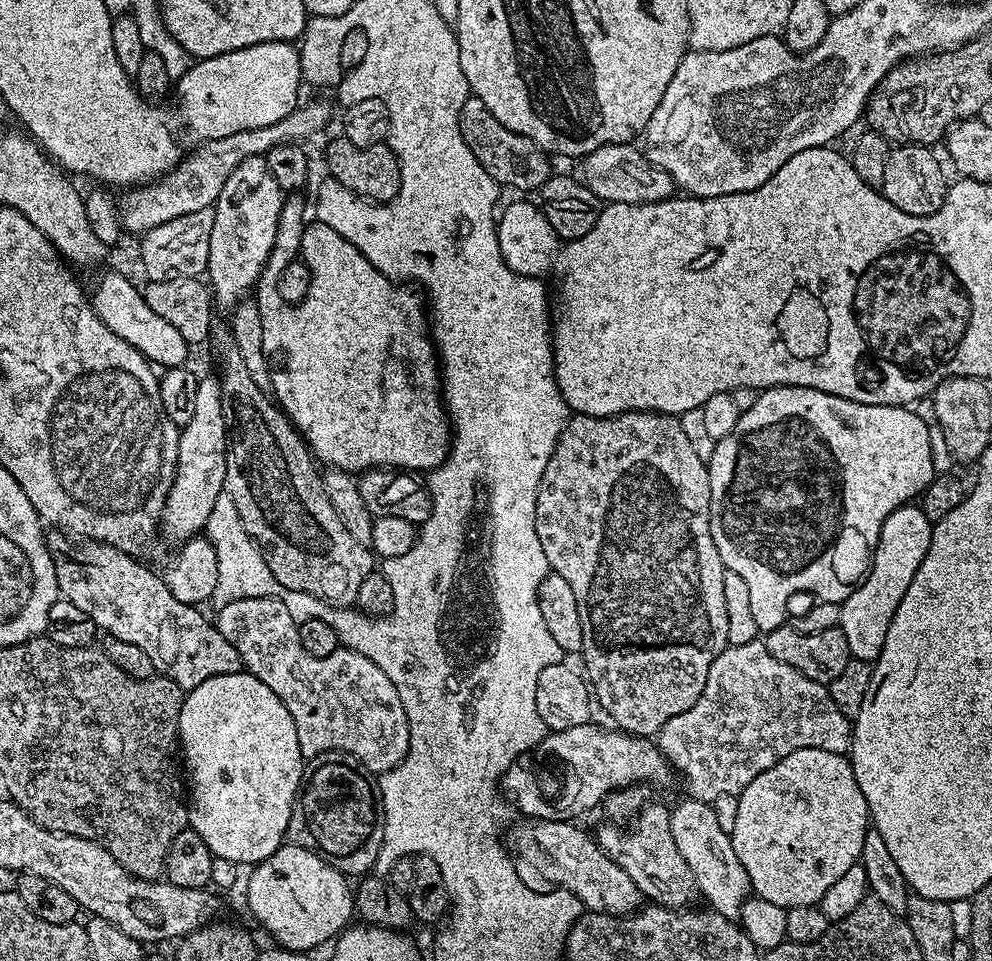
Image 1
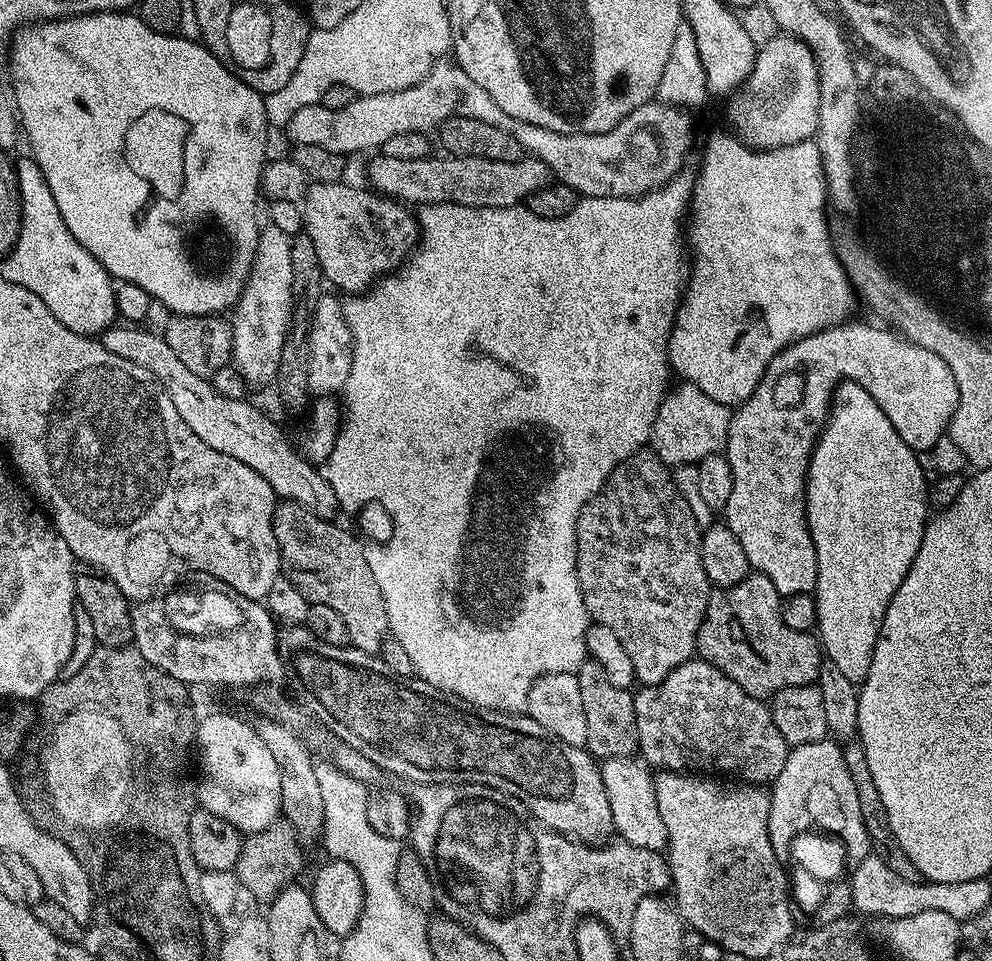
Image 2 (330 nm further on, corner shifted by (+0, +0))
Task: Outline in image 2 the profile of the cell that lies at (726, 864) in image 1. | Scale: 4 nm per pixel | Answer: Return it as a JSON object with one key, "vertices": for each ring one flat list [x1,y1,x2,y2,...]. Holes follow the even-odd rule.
{"vertices":[[614,758,603,761,600,764,600,773,602,782,606,786,606,798,610,798,612,827,615,835,623,843,663,853,668,835,666,826,662,822,662,814,658,814,658,798,653,773,636,758]]}

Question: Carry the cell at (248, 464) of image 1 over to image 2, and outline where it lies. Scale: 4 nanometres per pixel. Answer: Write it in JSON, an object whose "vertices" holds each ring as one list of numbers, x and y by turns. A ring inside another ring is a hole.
{"vertices":[[280,500,272,515,272,521,283,575,287,576,290,582,294,582,294,586,298,586,302,598,306,598,309,604,331,606,342,617,346,622,346,630,350,634,351,647,363,652,379,653,382,642,390,636,388,615,386,602,382,602,382,590,378,590,378,582,374,582,374,574,370,574,370,562,365,545,359,539,356,541,346,529,332,524,336,522,307,512,293,500]]}

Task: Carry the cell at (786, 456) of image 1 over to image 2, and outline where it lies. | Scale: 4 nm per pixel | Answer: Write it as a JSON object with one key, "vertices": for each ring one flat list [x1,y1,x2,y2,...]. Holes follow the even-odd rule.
{"vertices":[[852,323,823,328,781,350,765,370,754,394,750,394,750,398,746,398,746,402,739,404,732,412,726,455,734,474,734,486,722,516,728,528,734,530,734,538,742,542,742,550,746,550,746,558,753,569,766,574,781,597,811,593,816,587,818,558,814,554,814,542,808,529,808,515,804,512,804,479,808,477,812,447,824,430,828,410,832,406,832,395,836,393,840,382,858,382,858,386,862,386,862,390,866,390,866,394,870,394,870,398,882,406,882,414,890,418,890,426,898,430,902,442,906,442,906,446,918,454,931,453,935,443,947,433,954,410,958,410,960,405,958,382,954,382,950,366,946,366,946,362,942,362,934,350,926,350,910,342,891,327]]}

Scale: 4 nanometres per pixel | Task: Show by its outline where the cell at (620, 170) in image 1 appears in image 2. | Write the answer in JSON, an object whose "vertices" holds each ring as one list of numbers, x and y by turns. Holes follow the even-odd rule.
{"vertices":[[382,154,373,155,372,158,368,164,367,183,377,193,399,198,409,205,416,204,415,206,461,204,471,208,515,208,523,205,530,193,544,188,553,179,546,162,527,154,514,162,449,155,445,155,444,160,403,160,386,158]]}

